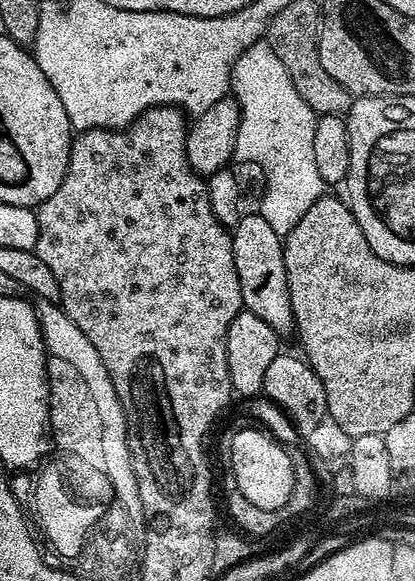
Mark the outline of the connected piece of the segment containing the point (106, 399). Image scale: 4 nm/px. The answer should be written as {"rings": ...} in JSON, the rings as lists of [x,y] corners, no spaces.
{"rings":[[[34,298],[32,302],[35,313],[38,316],[39,328],[42,330],[42,338],[45,347],[53,347],[54,352],[74,362],[74,366],[85,375],[86,382],[89,382],[90,390],[95,394],[95,398],[100,402],[98,410],[101,410],[102,422],[105,425],[105,435],[109,439],[110,462],[113,464],[114,489],[117,493],[126,493],[128,500],[132,503],[140,503],[140,492],[138,491],[138,481],[134,471],[134,459],[130,457],[130,440],[126,428],[126,414],[118,402],[118,397],[114,391],[112,380],[96,352],[92,348],[92,340],[68,320],[68,316],[62,311],[61,305],[45,302],[43,298]]]}

